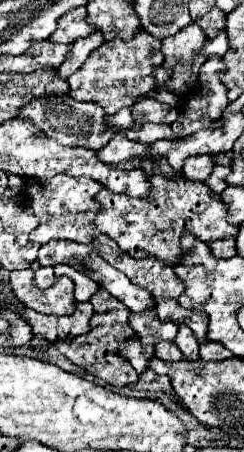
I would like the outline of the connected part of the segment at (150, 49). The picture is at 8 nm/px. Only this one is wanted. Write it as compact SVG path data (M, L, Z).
M138 32L130 42L116 38L108 44L102 44L92 52L90 60L84 62L80 72L68 78L68 94L78 102L100 104L106 114L116 114L120 108L132 106L138 94L146 94L156 88L156 80L152 80L152 68L158 68L164 60L160 44L162 42L154 36L148 36L148 32Z

